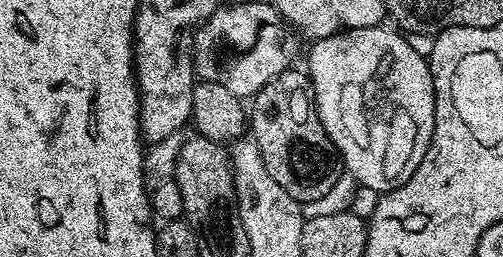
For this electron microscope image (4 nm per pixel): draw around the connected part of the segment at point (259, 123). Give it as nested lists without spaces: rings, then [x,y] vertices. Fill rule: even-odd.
[[[294,69],[279,73],[259,89],[251,104],[251,138],[261,150],[267,173],[283,185],[296,203],[304,205],[319,201],[319,197],[323,197],[343,174],[343,164],[317,116],[308,74]]]

